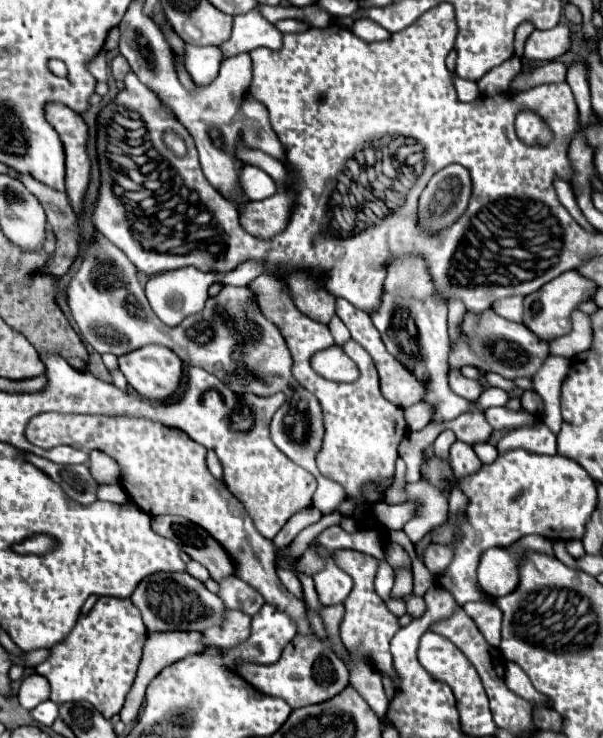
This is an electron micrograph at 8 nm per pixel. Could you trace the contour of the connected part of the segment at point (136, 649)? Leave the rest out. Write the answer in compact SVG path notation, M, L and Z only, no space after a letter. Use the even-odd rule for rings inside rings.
M99 597L99 601L93 605L93 609L87 615L79 615L71 635L67 635L61 643L51 647L49 659L39 663L35 667L35 673L45 677L51 685L49 699L53 703L67 703L67 701L89 701L105 719L111 719L117 715L125 703L125 695L129 693L135 675L137 665L141 661L141 649L147 639L147 629L143 625L141 613L131 603L131 599L115 599L115 597Z

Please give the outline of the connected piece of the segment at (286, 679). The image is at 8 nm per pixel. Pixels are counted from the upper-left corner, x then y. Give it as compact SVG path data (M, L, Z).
M297 635L293 643L283 649L283 655L273 665L253 665L245 663L239 667L239 673L245 681L257 687L261 693L271 697L285 699L293 709L323 703L335 695L339 695L349 685L349 669L341 661L341 657L329 647L329 643L319 641L311 635Z

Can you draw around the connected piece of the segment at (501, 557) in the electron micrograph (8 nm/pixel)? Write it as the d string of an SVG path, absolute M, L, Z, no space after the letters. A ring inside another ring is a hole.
M531 535L521 539L515 549L489 549L483 553L477 575L479 585L485 595L497 599L501 595L512 592L519 582L519 559L525 557L527 551L541 551L553 555L551 541L539 535Z

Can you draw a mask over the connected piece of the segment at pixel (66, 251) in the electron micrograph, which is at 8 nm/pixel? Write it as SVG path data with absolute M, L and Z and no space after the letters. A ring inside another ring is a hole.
M15 173L15 177L27 187L29 193L33 193L39 199L41 207L45 209L47 221L57 235L57 243L63 243L63 259L69 259L69 257L75 259L79 249L79 233L77 233L79 229L77 229L77 219L67 199L67 193L53 191L51 187L37 183L37 179L29 179L29 175Z

